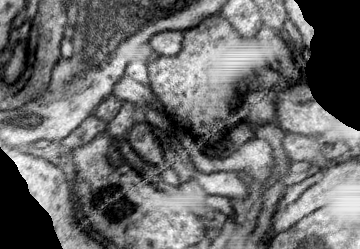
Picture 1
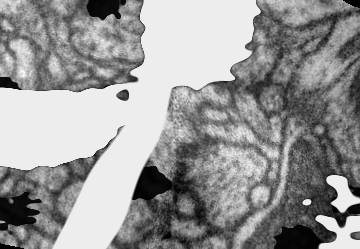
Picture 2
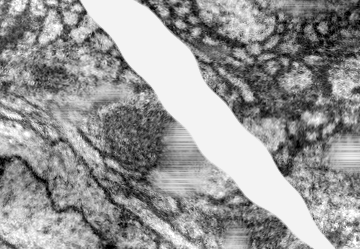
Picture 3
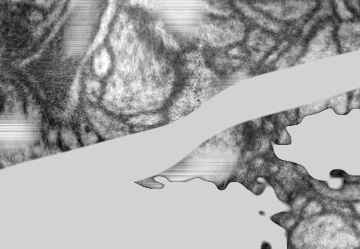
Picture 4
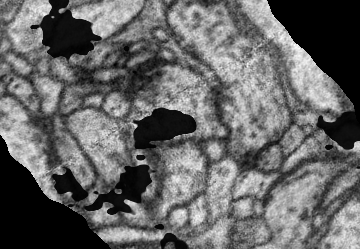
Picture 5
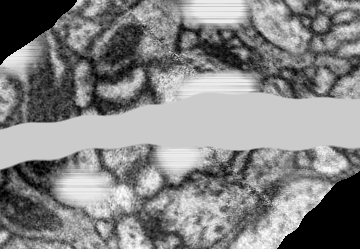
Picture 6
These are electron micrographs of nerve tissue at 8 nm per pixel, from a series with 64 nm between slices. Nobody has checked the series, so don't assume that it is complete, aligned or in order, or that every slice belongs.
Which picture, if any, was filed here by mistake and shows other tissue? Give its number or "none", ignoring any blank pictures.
3

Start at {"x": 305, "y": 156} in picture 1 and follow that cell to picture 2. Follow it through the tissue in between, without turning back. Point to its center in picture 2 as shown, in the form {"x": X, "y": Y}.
{"x": 51, "y": 172}

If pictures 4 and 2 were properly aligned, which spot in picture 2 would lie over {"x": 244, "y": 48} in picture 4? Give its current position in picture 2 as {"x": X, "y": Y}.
{"x": 72, "y": 168}

